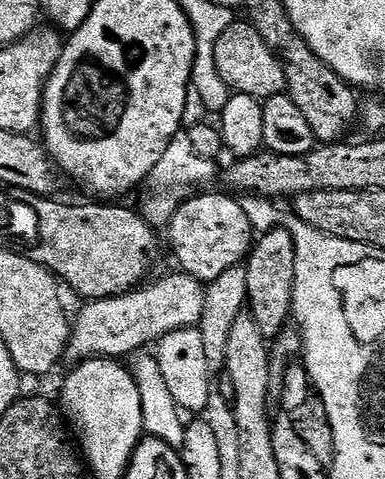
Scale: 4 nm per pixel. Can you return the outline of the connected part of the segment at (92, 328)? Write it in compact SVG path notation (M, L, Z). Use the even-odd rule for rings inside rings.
M176 275L165 276L150 288L141 286L124 296L82 303L81 313L71 320L64 359L80 362L94 358L132 357L148 349L145 348L148 344L156 345L161 337L172 331L197 326L203 314L206 285L193 276Z

